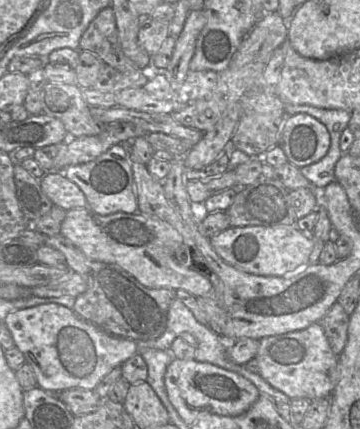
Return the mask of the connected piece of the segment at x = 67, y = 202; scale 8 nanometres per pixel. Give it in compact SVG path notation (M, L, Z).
M46 173L41 179L42 191L54 206L66 211L74 208L88 208L88 202L82 190L60 173Z

